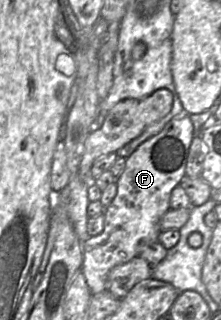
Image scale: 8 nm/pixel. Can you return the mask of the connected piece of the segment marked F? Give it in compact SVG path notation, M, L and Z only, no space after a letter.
M183 111L172 118L158 134L138 146L126 159L124 171L116 181L116 196L104 211L105 221L102 232L82 242L84 257L81 272L85 276L91 295L105 291L110 270L139 256L139 247L142 244L159 241L160 219L170 209L172 190L180 184L185 176L189 148L194 136L195 130L191 118L189 114Z

